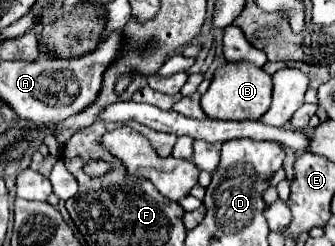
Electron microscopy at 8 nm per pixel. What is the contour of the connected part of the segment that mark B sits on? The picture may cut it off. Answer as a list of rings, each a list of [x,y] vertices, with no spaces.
[[[226,63],[216,73],[208,87],[208,91],[202,95],[202,109],[206,117],[210,119],[222,119],[222,121],[258,121],[270,107],[270,95],[272,95],[272,77],[258,67],[252,67],[252,63]]]

